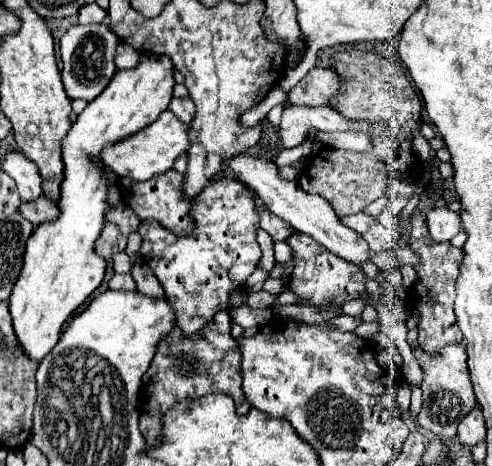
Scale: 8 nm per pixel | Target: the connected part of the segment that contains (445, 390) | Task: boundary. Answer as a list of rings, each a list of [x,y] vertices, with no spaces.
[[[460,343],[446,345],[442,347],[442,353],[438,353],[438,357],[432,357],[430,353],[422,351],[422,347],[414,347],[414,355],[424,373],[424,379],[420,385],[422,387],[422,407],[420,407],[416,421],[420,427],[450,439],[456,435],[456,427],[466,415],[466,411],[472,411],[476,405],[476,397],[472,391],[470,377],[468,377],[464,347]]]

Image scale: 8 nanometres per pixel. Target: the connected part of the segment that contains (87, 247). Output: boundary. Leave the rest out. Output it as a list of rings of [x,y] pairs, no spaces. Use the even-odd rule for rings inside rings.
[[[142,55],[136,69],[118,71],[106,91],[80,113],[78,121],[62,139],[64,181],[60,185],[60,215],[34,229],[24,251],[24,265],[10,293],[8,305],[18,341],[30,359],[42,361],[58,343],[66,319],[100,287],[106,273],[106,259],[96,255],[94,243],[106,223],[108,187],[118,179],[108,179],[100,159],[104,147],[114,145],[148,127],[168,109],[174,87],[174,65],[166,55]]]

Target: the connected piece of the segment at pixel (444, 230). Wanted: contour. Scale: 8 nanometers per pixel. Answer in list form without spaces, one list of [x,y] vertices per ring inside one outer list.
[[[432,209],[426,217],[426,223],[428,223],[428,231],[430,231],[430,237],[436,241],[436,243],[446,243],[450,241],[460,229],[460,215],[450,211],[450,209]]]

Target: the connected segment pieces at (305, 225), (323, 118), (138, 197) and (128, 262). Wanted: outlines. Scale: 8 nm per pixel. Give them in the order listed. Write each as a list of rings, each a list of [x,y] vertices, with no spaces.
[[[236,155],[236,157],[228,159],[228,165],[244,185],[252,187],[262,197],[262,201],[274,215],[278,215],[280,219],[290,223],[296,231],[314,237],[316,241],[320,241],[326,249],[330,249],[334,255],[342,257],[344,261],[360,265],[360,263],[368,263],[372,259],[372,251],[370,251],[366,239],[360,233],[356,233],[354,229],[346,227],[340,221],[340,217],[334,213],[330,203],[326,203],[326,199],[302,191],[302,187],[298,187],[298,183],[294,185],[292,181],[280,179],[278,169],[272,161],[264,161],[260,157],[250,157],[250,155]]]
[[[290,105],[282,111],[278,136],[284,148],[293,148],[306,141],[308,131],[358,131],[368,133],[372,129],[372,123],[366,121],[354,121],[350,123],[340,113],[326,109],[326,107],[298,107]]]
[[[170,169],[162,175],[152,177],[150,181],[134,181],[132,187],[122,187],[122,193],[132,193],[134,191],[134,201],[124,201],[128,207],[134,209],[134,213],[144,221],[144,219],[156,219],[160,221],[164,227],[168,227],[174,233],[186,233],[192,229],[192,221],[190,221],[190,201],[182,199],[182,179],[184,175],[180,175],[178,171]]]
[[[122,251],[122,253],[116,253],[114,257],[112,257],[112,261],[114,261],[114,271],[116,273],[130,273],[130,269],[132,269],[132,259]]]

